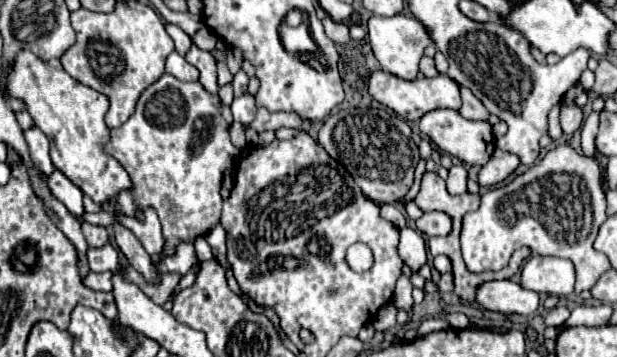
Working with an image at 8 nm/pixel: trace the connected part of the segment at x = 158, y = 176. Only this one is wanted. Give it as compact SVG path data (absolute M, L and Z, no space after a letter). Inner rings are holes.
M164 74L160 80L156 80L140 94L136 112L120 128L110 130L110 140L104 146L104 152L116 158L132 180L132 190L122 190L116 196L116 204L130 218L134 218L138 210L144 212L146 208L154 208L158 212L164 234L164 248L160 252L160 260L172 256L180 242L194 244L196 238L206 236L212 228L220 224L220 212L224 202L220 194L222 178L224 172L232 168L240 156L240 150L234 148L230 142L228 134L230 124L232 124L230 106L224 106L218 94L208 92L200 82L182 82L170 74ZM198 120L204 122L204 130L200 134L196 132L194 126Z

